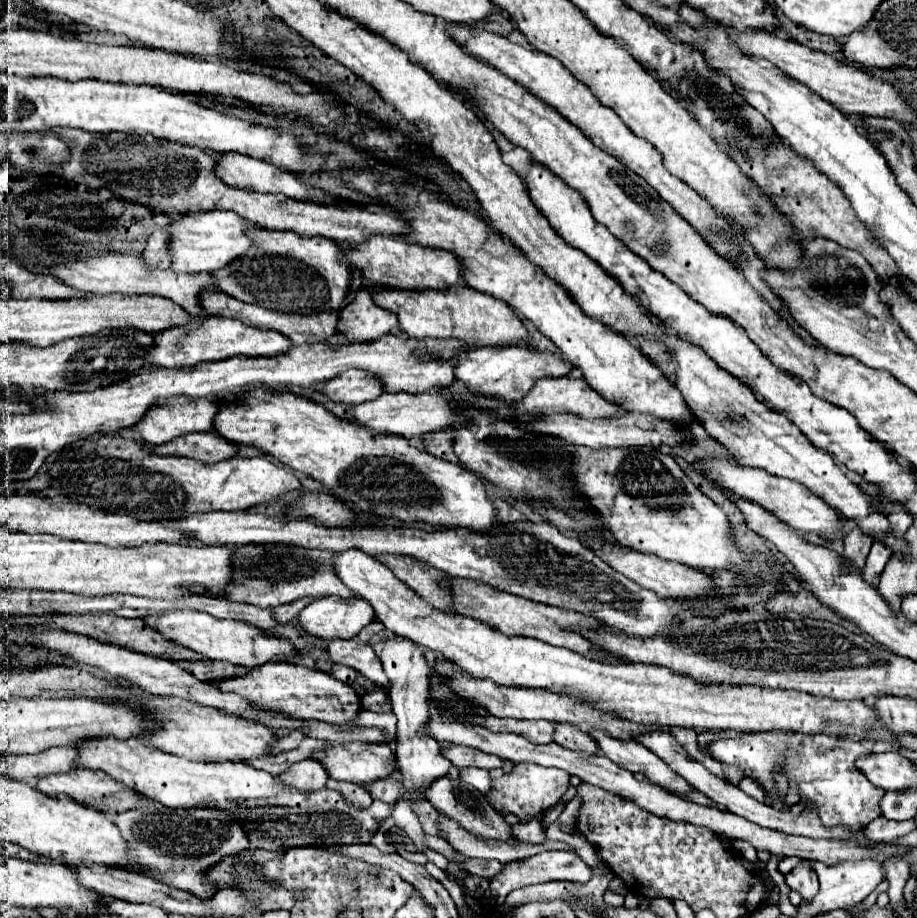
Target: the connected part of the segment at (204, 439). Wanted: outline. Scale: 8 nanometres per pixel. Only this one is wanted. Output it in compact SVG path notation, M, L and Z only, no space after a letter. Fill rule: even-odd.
M215 432L185 434L167 444L153 448L153 452L163 454L163 456L177 454L177 456L185 456L185 458L193 458L193 460L201 460L201 462L227 460L227 458L237 456L237 450L239 450L237 444L227 442L225 438L221 438Z

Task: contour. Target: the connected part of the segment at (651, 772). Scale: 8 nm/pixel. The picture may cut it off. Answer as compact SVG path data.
M591 730L589 736L597 742L597 746L603 750L603 754L613 760L619 768L625 768L629 772L643 772L649 782L673 788L679 794L691 792L693 788L679 778L669 766L665 766L663 760L659 760L651 750L641 746L639 742L623 742L607 734L605 730Z

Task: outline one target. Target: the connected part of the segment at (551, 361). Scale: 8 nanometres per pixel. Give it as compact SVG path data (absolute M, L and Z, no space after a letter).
M493 346L493 348L473 348L459 354L455 378L465 382L469 390L481 392L485 396L495 396L505 402L517 402L529 394L529 390L535 386L539 378L545 376L567 376L575 366L561 358L561 354L553 352L541 352L541 350L529 350L527 346Z

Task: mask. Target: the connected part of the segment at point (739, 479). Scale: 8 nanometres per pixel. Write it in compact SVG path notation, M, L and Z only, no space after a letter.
M713 458L711 462L707 462L705 466L707 470L707 478L711 482L717 482L723 490L737 494L739 498L747 500L747 502L755 502L761 508L765 508L767 512L775 514L781 522L789 524L795 530L801 530L803 534L813 532L823 540L835 542L843 538L843 522L837 518L837 512L827 506L827 502L819 500L811 490L807 490L803 484L789 480L789 478L779 478L773 476L765 470L759 468L751 468L751 466L741 466L737 462L727 462L725 458Z

